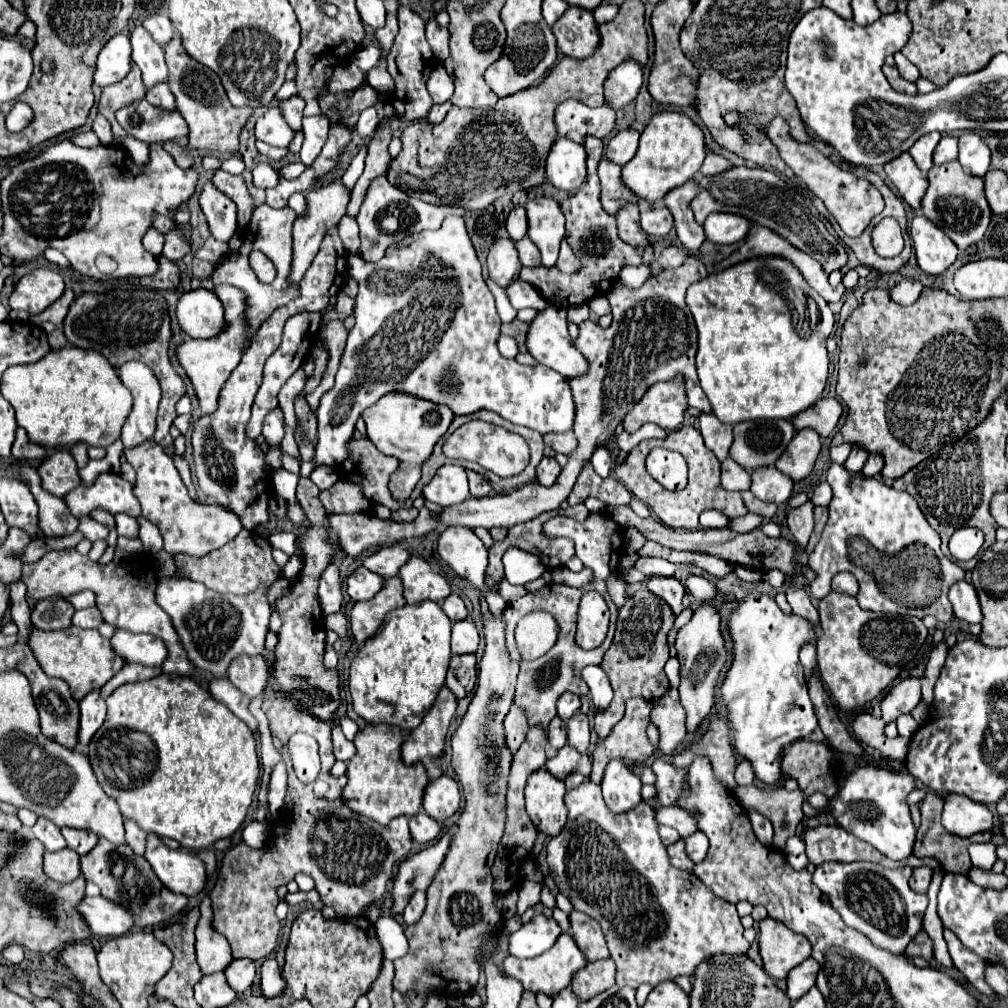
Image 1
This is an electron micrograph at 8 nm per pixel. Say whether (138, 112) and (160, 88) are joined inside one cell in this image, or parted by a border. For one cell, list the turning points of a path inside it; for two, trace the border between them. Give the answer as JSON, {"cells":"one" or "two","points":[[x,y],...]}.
{"cells":"two","points":[[145,99],[149,101],[151,105],[161,106],[164,107],[166,110],[173,110],[174,108],[176,108]]}

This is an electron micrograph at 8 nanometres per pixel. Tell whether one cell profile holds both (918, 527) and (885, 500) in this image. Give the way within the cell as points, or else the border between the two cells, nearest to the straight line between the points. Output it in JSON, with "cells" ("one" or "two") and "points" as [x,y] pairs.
{"cells":"one","points":[[901,518]]}

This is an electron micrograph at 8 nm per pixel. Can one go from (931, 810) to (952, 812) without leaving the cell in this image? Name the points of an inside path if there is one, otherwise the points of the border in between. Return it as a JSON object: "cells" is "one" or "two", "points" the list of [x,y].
{"cells":"two","points":[[943,795],[944,807],[942,808],[941,817],[942,826],[953,835],[958,835],[962,838],[969,838]]}

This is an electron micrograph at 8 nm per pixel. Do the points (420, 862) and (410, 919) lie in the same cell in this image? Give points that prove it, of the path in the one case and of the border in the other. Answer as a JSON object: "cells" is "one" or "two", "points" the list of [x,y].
{"cells":"two","points":[[400,916],[403,914],[405,907],[409,904],[411,897],[417,891],[426,892]]}

